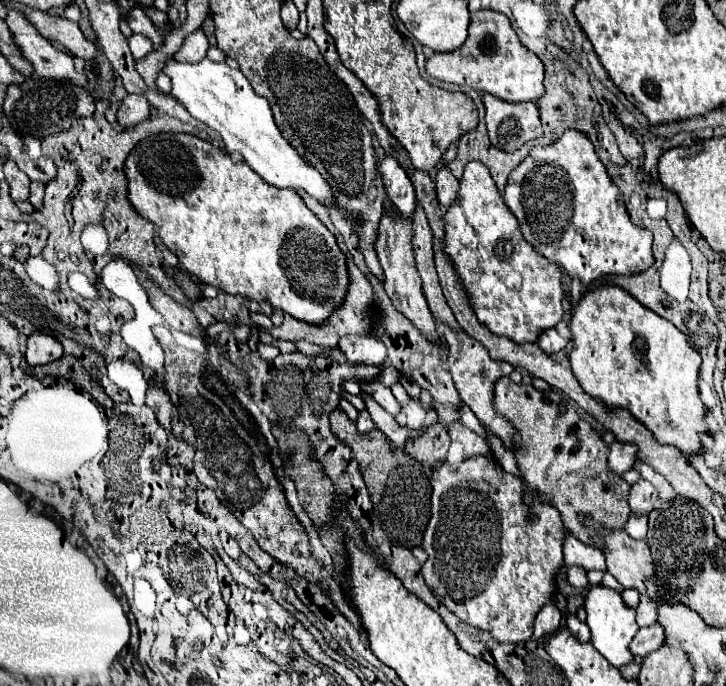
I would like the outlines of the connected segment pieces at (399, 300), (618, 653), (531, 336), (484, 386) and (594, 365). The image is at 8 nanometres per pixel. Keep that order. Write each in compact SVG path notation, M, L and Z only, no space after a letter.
M388 213L382 215L380 227L378 227L378 237L376 237L376 255L380 261L380 267L384 269L384 287L388 291L388 297L392 299L394 307L404 313L426 337L438 339L436 333L436 323L432 319L432 313L428 309L426 297L422 293L422 281L416 269L416 259L414 259L414 249L412 249L412 223L404 219L400 213L396 219L392 219Z
M590 585L590 591L584 601L588 619L586 625L590 627L590 643L598 653L602 653L614 667L624 667L634 661L634 655L630 651L630 643L634 635L638 633L638 623L636 623L636 609L630 609L618 591L606 589L602 585Z
M468 163L464 175L460 179L460 193L452 207L444 213L446 219L446 253L452 257L456 271L464 287L470 291L470 303L476 309L478 319L496 335L504 335L508 339L516 339L516 343L532 343L536 341L536 333L556 327L562 321L562 285L560 285L560 269L538 251L530 247L524 239L516 217L506 207L502 195L498 193L488 169L482 163Z
M444 331L444 339L448 343L448 369L452 371L452 379L456 383L456 389L460 391L462 401L476 413L476 417L490 429L494 431L498 437L502 437L502 441L510 447L510 437L512 437L512 427L510 423L498 415L492 407L492 393L494 393L494 383L496 379L508 375L514 371L514 367L506 361L494 361L490 359L488 351L476 341L472 339L468 333L458 333L458 331Z
M606 285L598 291L588 291L586 295L582 295L578 305L574 307L568 327L572 331L574 343L574 349L568 355L570 367L588 395L600 397L608 407L628 409L640 423L644 423L654 433L654 437L662 445L680 447L680 451L686 455L696 453L702 447L698 433L706 431L706 407L696 387L698 367L702 359L688 345L684 333L680 333L670 321L666 321L658 313L644 307L640 301L636 303L636 299L628 295L628 291L616 285Z

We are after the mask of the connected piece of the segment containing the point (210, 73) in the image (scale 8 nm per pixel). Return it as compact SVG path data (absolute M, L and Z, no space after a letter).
M168 59L164 73L172 79L172 95L186 107L186 111L218 131L226 149L230 153L238 151L266 183L282 189L306 191L316 201L338 209L328 181L282 137L268 101L252 91L240 69L230 69L226 63L214 63L210 59L200 63L176 63L174 59Z

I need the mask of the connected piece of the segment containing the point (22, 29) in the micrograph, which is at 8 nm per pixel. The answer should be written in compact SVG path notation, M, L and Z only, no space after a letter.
M18 9L8 11L6 19L10 31L14 33L16 45L22 49L24 57L34 65L34 73L46 79L66 79L78 87L88 85L88 77L74 67L74 57L66 51L56 49L48 39L36 35L36 27Z

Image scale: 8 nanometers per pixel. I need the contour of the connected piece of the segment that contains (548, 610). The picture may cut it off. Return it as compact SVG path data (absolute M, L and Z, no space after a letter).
M548 603L548 607L544 607L540 613L538 613L538 623L536 623L536 631L532 635L532 639L542 639L546 637L548 633L556 631L558 625L560 625L560 609L554 605L554 603Z

